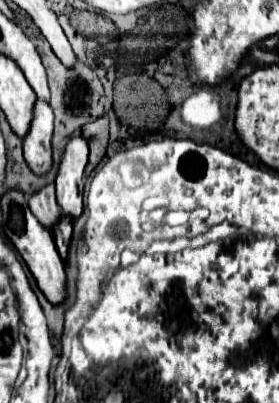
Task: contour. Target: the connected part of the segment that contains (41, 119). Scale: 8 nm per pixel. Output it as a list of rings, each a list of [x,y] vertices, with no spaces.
[[[38,100],[34,108],[32,128],[24,138],[24,158],[36,176],[44,176],[52,168],[52,146],[50,146],[52,128],[54,128],[52,108]]]

